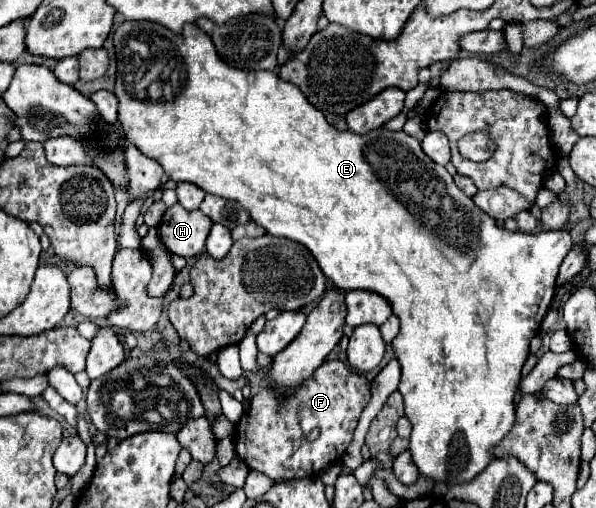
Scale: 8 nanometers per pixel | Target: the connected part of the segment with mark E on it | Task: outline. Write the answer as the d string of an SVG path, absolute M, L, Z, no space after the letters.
M123 21L115 33L113 33L113 47L117 55L117 79L115 79L115 97L119 101L119 123L121 131L125 133L127 141L133 143L143 155L155 157L157 163L165 169L165 173L181 183L195 183L203 191L211 195L221 195L231 201L239 201L249 213L251 219L261 225L267 233L275 237L293 239L297 243L307 245L307 249L313 253L317 263L321 265L321 271L325 277L341 291L351 289L365 289L373 293L381 293L393 309L393 313L399 317L399 333L391 341L397 361L401 363L401 383L399 391L405 401L405 415L413 425L411 433L411 445L409 451L413 453L413 461L419 467L419 473L425 477L431 477L435 481L445 481L449 485L453 483L465 483L473 479L481 469L487 467L487 463L495 457L493 445L497 445L513 427L515 423L515 405L513 397L517 391L517 383L521 379L521 369L529 355L529 341L539 333L541 321L549 311L555 279L559 273L559 265L565 259L565 255L571 249L571 235L567 231L543 231L543 233L521 233L521 231L507 231L497 227L495 219L489 217L485 211L477 209L473 199L465 195L449 175L449 171L435 161L429 161L429 157L423 153L417 139L405 135L403 131L393 133L387 129L373 129L365 135L357 135L353 131L339 131L333 125L327 123L325 115L309 105L305 95L287 81L281 81L281 77L273 71L243 71L233 69L227 63L217 57L215 45L211 37L199 29L197 25L189 23L181 33L173 33L165 29L163 25L151 23L151 21Z

